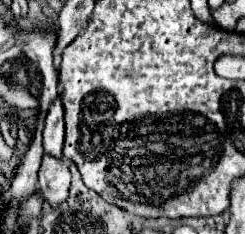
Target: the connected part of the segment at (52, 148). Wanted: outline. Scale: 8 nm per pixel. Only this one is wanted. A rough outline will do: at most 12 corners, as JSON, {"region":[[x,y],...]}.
{"region":[[62,94],[50,104],[44,126],[44,152],[62,156]]}

